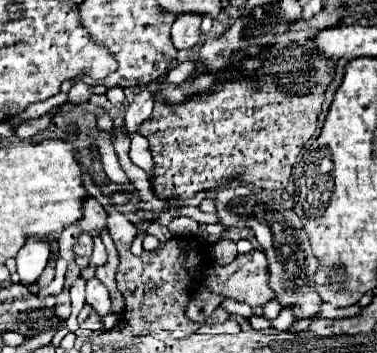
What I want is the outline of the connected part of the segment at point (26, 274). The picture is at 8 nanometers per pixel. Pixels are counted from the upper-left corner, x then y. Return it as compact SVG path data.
M29 237L27 243L17 253L17 273L21 277L23 285L31 285L39 279L43 273L47 259L49 259L49 243L43 239Z

